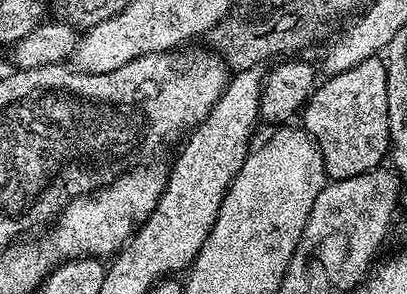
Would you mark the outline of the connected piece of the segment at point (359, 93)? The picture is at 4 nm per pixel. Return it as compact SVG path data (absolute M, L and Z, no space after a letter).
M375 57L347 68L347 72L328 75L314 89L303 111L303 128L319 148L330 179L359 176L386 161L390 153L387 88L388 68Z

